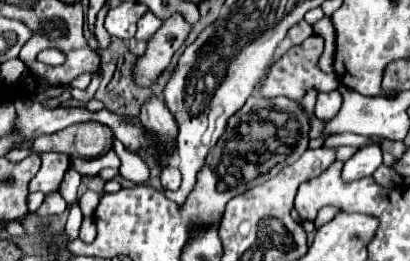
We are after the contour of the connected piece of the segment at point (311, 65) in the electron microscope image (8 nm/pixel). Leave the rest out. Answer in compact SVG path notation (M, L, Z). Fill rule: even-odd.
M310 36L308 40L304 40L302 44L298 46L292 46L272 68L270 68L270 74L266 78L266 84L262 88L262 96L266 98L276 98L276 96L288 96L296 102L302 100L302 96L306 94L308 88L318 88L320 92L330 92L330 90L336 90L338 88L338 80L334 74L326 74L318 68L318 58L322 56L322 50L324 50L324 40L320 36Z

